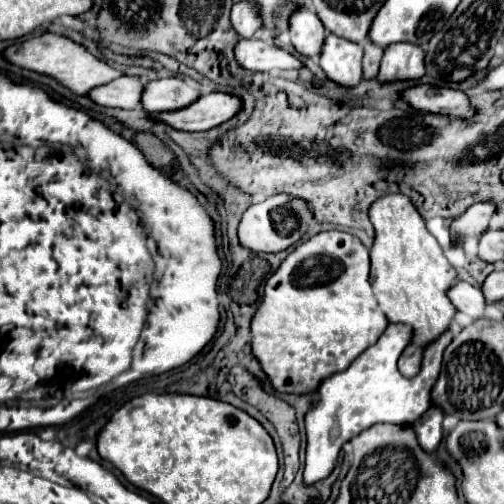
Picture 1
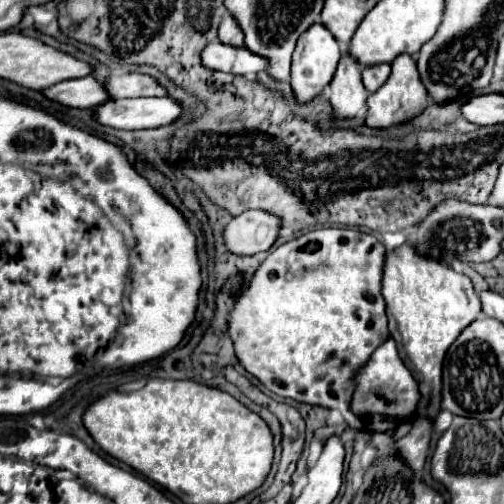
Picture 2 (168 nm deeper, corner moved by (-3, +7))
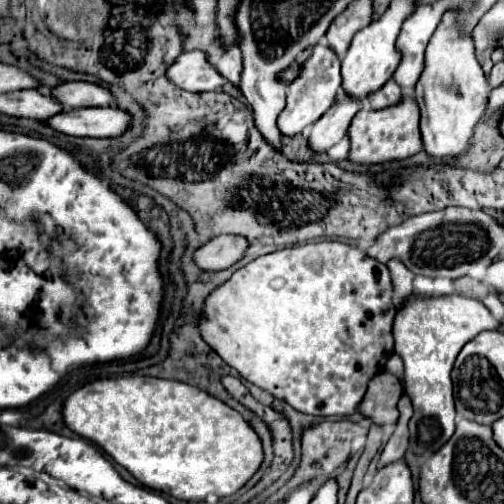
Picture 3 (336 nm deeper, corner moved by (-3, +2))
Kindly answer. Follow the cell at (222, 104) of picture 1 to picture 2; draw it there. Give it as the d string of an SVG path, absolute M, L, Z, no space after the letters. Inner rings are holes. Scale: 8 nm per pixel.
M172 97L112 99L96 109L96 119L114 129L152 129L174 123L182 113L184 107Z

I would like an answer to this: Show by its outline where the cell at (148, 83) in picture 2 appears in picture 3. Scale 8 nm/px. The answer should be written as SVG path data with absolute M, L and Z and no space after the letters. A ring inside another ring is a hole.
M64 82L50 88L50 96L64 108L108 106L112 102L112 94L108 88L90 82Z

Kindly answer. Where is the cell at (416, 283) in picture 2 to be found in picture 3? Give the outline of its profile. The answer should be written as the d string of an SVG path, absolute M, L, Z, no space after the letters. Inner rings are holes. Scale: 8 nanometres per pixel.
M446 294L446 296L418 296L408 300L396 314L394 320L394 352L404 362L406 394L412 400L414 416L410 418L410 442L408 452L416 456L428 456L438 452L454 434L454 390L452 390L452 366L458 350L470 338L476 338L484 330L500 330L500 320L478 300Z

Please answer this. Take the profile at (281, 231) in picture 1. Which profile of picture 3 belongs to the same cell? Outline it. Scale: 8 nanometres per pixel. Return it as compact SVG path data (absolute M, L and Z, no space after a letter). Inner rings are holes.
M222 234L222 236L208 240L204 246L200 246L194 252L192 260L200 270L218 272L218 270L230 268L234 262L238 262L246 250L248 250L246 238Z

